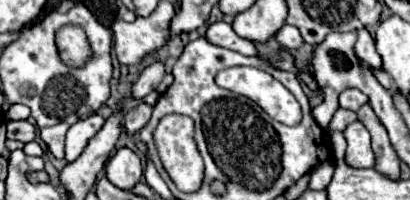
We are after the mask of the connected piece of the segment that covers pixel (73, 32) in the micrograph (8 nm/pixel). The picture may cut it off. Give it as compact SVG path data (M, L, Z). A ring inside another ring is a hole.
M64 25L56 33L56 45L60 59L70 67L84 67L92 54L84 30L76 25Z

